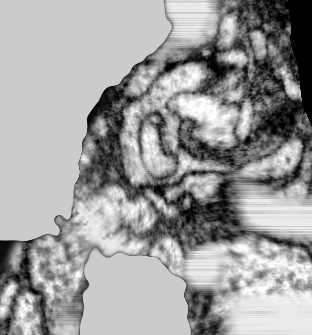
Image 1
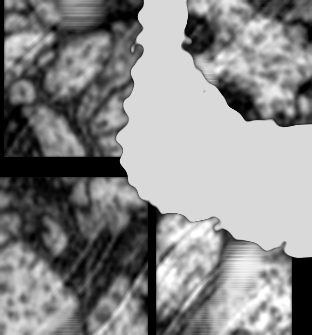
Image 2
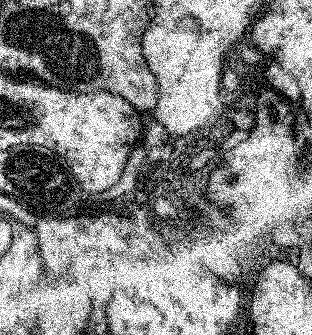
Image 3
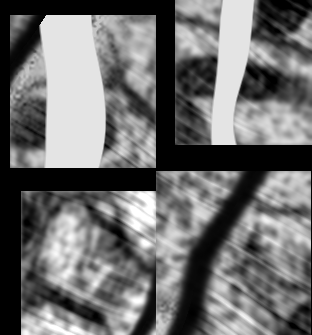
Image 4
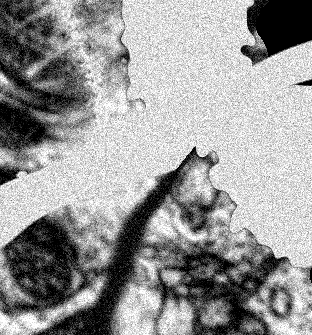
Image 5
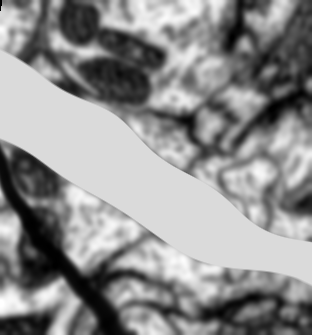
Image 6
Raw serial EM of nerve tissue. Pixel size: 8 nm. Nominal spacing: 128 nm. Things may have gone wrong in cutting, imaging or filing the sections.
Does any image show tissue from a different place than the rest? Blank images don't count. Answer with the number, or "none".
none

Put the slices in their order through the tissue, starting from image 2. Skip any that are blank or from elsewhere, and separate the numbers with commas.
2, 3, 1, 6, 5, 4

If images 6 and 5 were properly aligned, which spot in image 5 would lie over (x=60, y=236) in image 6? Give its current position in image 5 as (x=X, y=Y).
(x=76, y=224)

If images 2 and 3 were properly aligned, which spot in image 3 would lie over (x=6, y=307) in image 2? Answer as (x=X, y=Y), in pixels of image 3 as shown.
(x=178, y=309)

